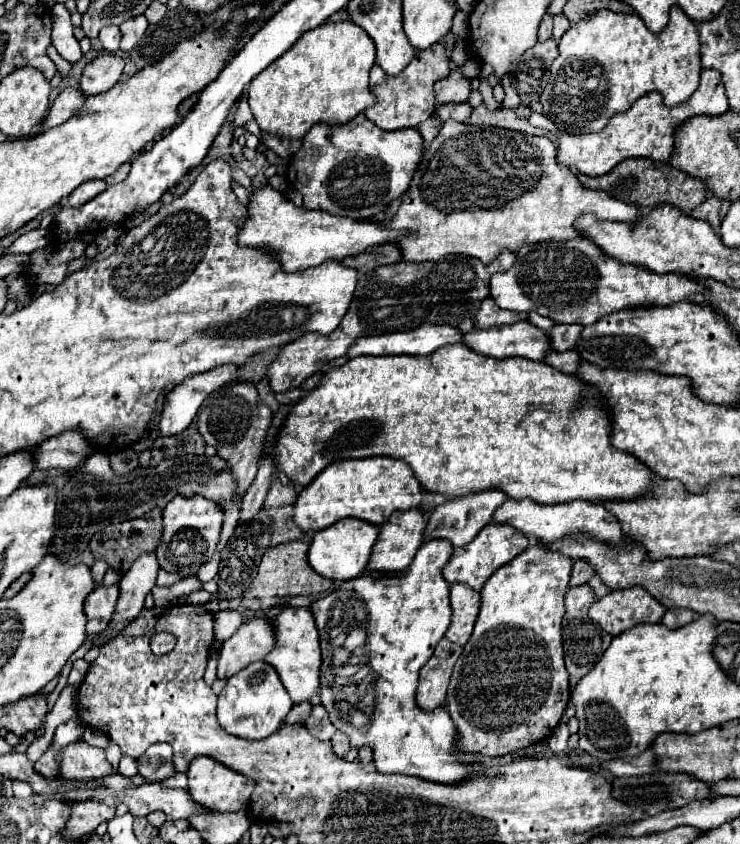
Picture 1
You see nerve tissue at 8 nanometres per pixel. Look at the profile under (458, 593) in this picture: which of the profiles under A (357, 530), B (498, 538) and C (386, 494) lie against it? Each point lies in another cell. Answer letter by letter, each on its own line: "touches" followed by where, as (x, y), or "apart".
A: apart
B: touches (467, 585)
C: apart

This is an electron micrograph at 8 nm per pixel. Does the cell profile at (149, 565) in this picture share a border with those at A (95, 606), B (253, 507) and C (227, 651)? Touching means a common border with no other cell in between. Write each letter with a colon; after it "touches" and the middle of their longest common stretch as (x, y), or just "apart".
A: touches (116, 602)
B: apart
C: apart

